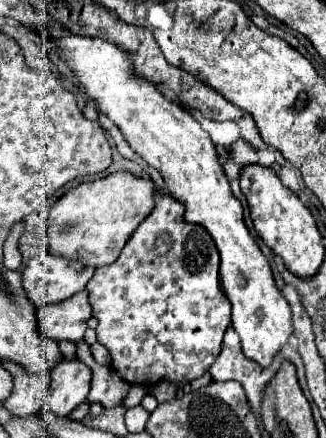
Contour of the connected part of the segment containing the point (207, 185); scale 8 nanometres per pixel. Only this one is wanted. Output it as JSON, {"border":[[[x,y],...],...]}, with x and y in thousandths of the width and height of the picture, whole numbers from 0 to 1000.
{"border":[[[178,53],[160,57],[147,84],[178,103],[178,121],[245,180],[252,208],[294,226],[301,249],[374,295],[399,336],[497,395],[515,441],[571,473],[564,500],[620,514],[650,537],[675,573],[675,642],[712,692],[712,747],[736,769],[742,806],[798,838],[828,838],[847,806],[902,760],[896,710],[840,646],[822,591],[748,509],[742,463],[706,436],[644,308],[564,244],[509,226],[466,189],[417,176],[399,126],[362,103],[221,80]]]}

